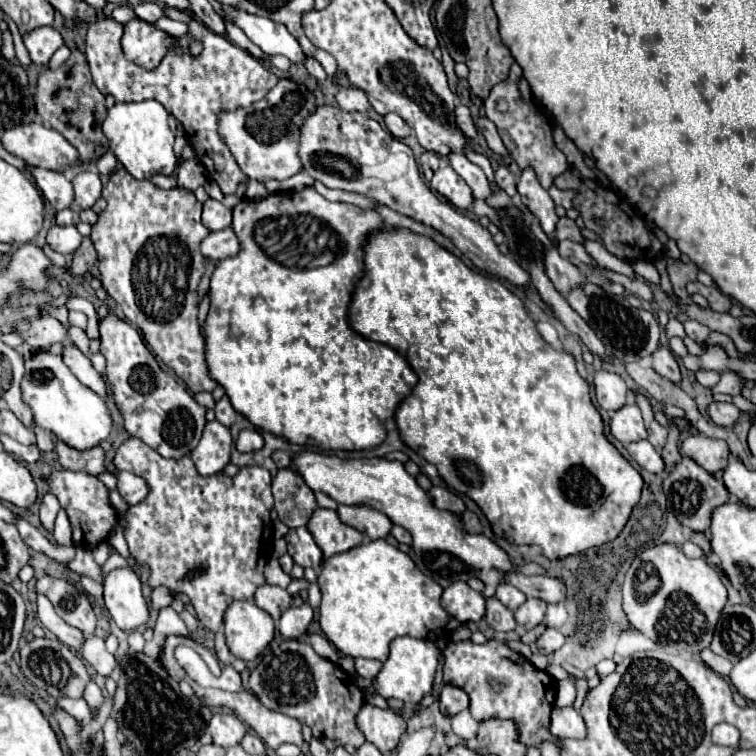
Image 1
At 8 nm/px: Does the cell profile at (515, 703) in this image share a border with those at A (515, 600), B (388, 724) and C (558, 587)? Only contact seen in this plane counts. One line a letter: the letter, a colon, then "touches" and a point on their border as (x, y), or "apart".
A: apart
B: apart
C: apart

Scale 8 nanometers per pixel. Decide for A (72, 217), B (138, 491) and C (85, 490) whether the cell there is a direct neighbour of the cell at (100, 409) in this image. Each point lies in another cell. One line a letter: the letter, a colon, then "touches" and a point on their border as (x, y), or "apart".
A: apart
B: apart
C: apart

